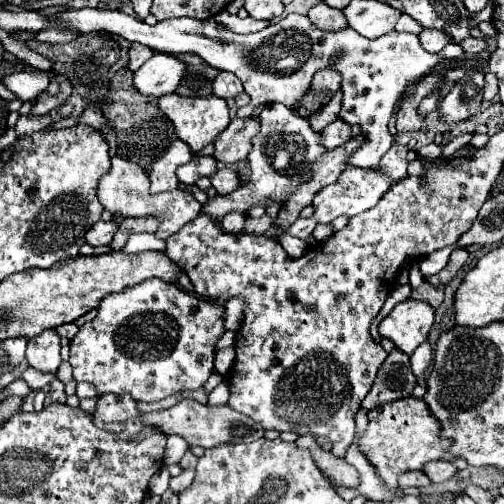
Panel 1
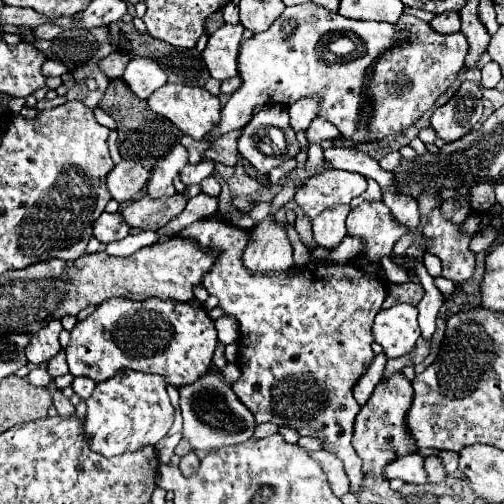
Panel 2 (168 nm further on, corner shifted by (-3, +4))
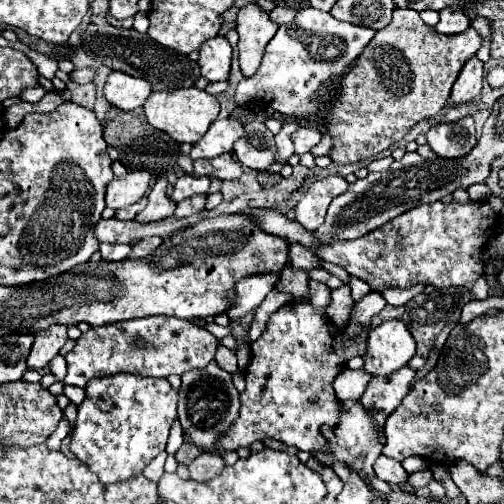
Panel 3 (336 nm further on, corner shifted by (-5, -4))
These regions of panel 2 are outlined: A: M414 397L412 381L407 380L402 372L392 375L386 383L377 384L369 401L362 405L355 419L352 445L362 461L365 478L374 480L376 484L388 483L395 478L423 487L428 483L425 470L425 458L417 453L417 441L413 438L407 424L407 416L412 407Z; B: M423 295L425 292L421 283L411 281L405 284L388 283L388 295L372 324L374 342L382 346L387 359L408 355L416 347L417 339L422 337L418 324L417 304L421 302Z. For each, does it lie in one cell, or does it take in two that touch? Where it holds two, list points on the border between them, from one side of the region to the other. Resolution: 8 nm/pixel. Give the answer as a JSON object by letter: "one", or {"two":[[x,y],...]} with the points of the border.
{"A":{"two":[[416,453],[402,455],[395,459],[384,470],[384,475],[388,479]]},"B":{"two":[[416,306],[412,303],[401,302],[382,309]]}}

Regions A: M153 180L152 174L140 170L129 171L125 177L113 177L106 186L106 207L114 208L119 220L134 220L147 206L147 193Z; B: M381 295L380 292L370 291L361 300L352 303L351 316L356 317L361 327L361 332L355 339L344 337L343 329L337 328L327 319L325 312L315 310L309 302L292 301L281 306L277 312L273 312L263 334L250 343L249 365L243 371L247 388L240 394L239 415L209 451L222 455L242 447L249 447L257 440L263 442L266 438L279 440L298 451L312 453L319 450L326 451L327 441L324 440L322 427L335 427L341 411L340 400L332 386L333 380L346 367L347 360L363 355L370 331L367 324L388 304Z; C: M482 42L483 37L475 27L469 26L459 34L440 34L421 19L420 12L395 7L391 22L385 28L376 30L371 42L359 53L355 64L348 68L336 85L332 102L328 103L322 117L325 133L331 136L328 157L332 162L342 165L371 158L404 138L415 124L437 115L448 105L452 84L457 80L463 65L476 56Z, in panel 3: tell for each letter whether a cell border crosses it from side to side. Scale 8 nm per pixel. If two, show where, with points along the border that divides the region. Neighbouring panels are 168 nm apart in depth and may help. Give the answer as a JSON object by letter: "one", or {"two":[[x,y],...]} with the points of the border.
{"A":{"two":[[146,196],[142,196],[129,205],[119,207],[116,211]]},"B":"one","C":"one"}

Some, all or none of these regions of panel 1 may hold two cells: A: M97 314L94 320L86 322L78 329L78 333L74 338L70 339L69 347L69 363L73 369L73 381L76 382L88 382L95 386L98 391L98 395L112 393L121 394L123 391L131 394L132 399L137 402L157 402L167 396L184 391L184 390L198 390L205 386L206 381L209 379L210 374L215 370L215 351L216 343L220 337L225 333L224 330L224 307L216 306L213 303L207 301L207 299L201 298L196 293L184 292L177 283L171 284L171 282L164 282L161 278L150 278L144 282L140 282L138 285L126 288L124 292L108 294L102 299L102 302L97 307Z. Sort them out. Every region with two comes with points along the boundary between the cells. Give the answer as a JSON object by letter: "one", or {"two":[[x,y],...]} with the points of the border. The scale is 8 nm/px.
{"A":"one"}

